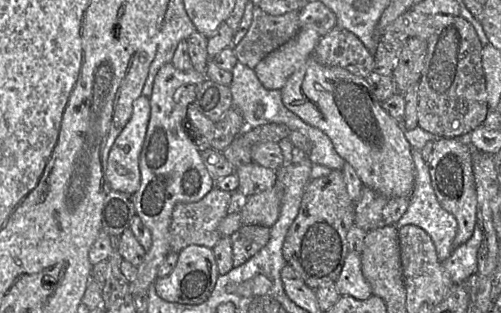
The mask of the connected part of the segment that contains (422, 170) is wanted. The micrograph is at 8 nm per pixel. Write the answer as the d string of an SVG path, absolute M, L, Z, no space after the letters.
M412 148L411 152L415 165L415 186L410 197L408 209L394 226L397 230L406 225L414 225L422 228L432 239L438 260L444 263L451 256L453 251L453 243L457 234L458 223L456 218L440 205L432 185L429 165L423 159L421 152L414 148Z

